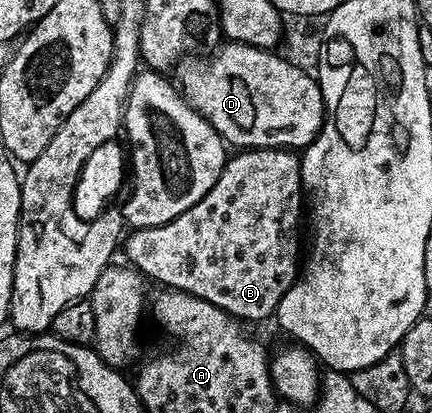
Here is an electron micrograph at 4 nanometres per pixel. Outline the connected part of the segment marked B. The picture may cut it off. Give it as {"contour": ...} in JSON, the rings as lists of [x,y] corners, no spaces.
{"contour":[[[246,148],[235,154],[238,154],[235,158],[227,157],[216,184],[188,212],[168,224],[131,229],[125,235],[124,250],[126,246],[125,261],[151,283],[188,292],[208,304],[216,304],[231,318],[250,323],[269,314],[271,317],[284,292],[300,277],[298,225],[304,222],[302,164],[299,155],[290,148]]]}

